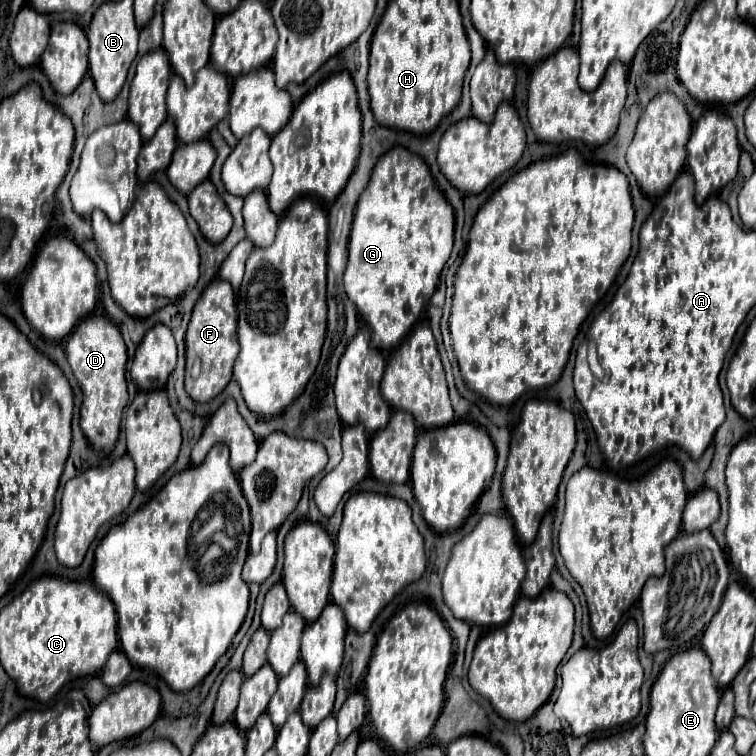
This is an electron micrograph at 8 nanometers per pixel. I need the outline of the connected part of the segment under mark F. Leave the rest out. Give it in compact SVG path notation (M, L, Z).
M213 279L197 299L185 335L187 345L187 375L185 391L193 401L207 403L217 397L231 381L231 369L239 355L237 343L237 311L233 287L225 279Z

